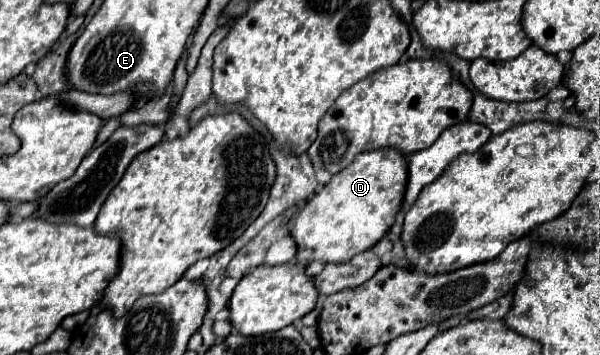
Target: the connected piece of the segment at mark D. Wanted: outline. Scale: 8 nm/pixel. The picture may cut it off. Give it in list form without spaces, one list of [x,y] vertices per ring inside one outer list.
[[[390,148],[374,150],[374,152],[362,152],[362,156],[354,158],[354,164],[346,166],[342,172],[334,174],[332,180],[312,198],[306,202],[304,208],[298,210],[290,224],[290,236],[296,240],[298,252],[296,260],[300,264],[308,264],[312,260],[324,260],[324,262],[346,262],[358,252],[370,250],[392,226],[394,216],[400,210],[402,204],[402,192],[406,188],[406,158],[398,156],[398,152]]]

